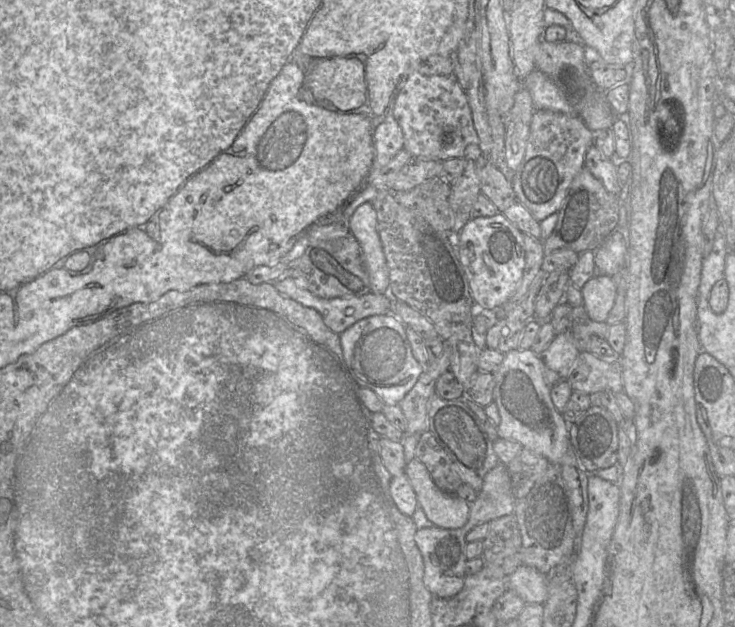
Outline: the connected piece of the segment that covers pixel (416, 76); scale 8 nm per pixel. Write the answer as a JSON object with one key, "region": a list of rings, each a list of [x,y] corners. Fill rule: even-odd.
{"region":[[[432,55],[419,63],[398,93],[397,105],[402,106],[403,119],[396,119],[403,132],[404,150],[413,157],[439,162],[465,158],[466,147],[479,142],[468,97],[454,70],[453,55]]]}

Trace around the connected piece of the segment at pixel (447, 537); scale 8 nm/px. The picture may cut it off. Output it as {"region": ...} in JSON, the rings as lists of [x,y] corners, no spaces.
{"region":[[[475,526],[471,527],[470,529],[440,529],[437,527],[431,527],[431,528],[425,528],[425,529],[420,529],[416,532],[415,534],[415,542],[418,547],[418,549],[421,552],[421,555],[423,557],[423,563],[424,563],[424,576],[423,576],[423,581],[424,585],[426,588],[429,590],[429,592],[433,595],[434,598],[439,598],[439,599],[450,599],[456,596],[463,588],[464,582],[465,582],[465,577],[467,576],[466,574],[466,563],[469,560],[468,557],[466,556],[466,545],[467,545],[467,540],[466,540],[466,535],[467,533],[473,529]]]}

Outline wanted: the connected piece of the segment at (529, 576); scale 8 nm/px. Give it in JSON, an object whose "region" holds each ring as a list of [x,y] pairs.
{"region":[[[522,565],[504,581],[525,603],[543,605],[550,594],[547,575],[533,567]]]}

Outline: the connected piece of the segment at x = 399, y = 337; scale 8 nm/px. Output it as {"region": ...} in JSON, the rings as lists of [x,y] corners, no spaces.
{"region":[[[378,315],[360,320],[340,335],[344,368],[357,388],[374,391],[385,406],[397,405],[413,388],[423,366],[414,357],[406,326],[394,315]]]}

